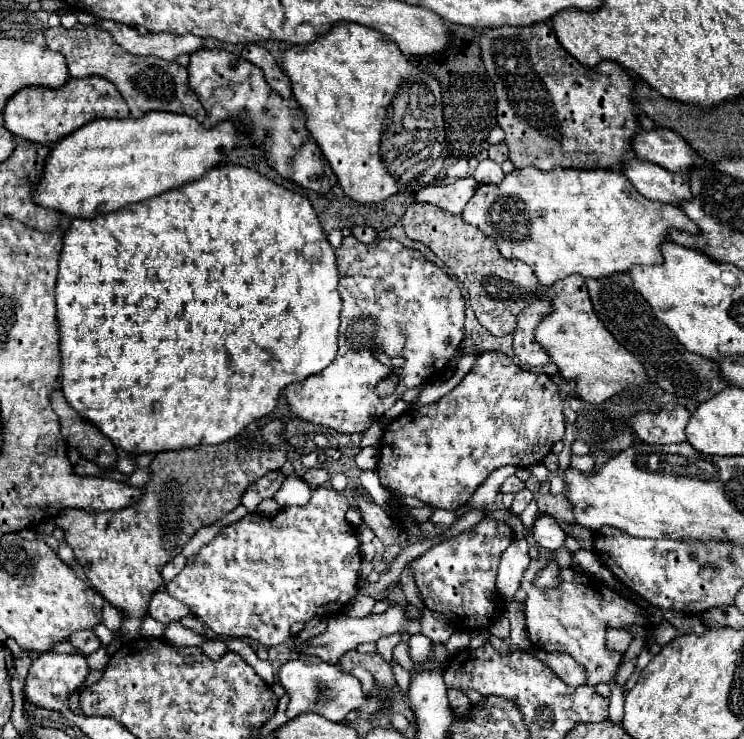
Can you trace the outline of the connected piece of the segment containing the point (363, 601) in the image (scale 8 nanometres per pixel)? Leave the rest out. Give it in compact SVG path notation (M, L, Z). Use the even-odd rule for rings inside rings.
M355 596L349 604L347 604L347 616L369 616L373 612L373 604L375 600L371 596Z

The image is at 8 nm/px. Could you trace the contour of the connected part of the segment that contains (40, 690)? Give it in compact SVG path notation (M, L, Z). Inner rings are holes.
M55 652L39 654L37 658L33 658L33 662L29 666L29 674L25 680L25 698L31 704L37 704L41 708L57 710L67 720L73 722L73 710L69 708L69 696L85 682L87 674L89 674L89 664L87 664L87 656L83 656L83 654L73 654L73 656L55 654Z

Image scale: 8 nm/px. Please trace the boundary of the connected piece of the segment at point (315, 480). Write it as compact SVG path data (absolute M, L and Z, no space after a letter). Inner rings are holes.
M311 468L311 470L305 474L305 480L307 480L309 486L313 486L313 488L323 486L323 484L329 480L329 470L327 470L327 468Z

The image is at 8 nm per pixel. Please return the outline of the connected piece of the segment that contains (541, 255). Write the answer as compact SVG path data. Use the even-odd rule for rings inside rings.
M521 168L521 170L513 170L511 174L505 174L501 184L481 184L477 186L475 194L471 196L471 200L467 202L465 210L461 212L463 220L467 224L473 224L475 228L479 228L485 236L493 238L495 244L499 246L499 252L503 258L519 258L525 264L531 266L531 270L537 274L539 284L541 286L551 286L557 280L567 278L569 274L581 274L585 278L603 278L615 272L627 272L633 264L661 264L661 252L659 252L659 244L663 242L663 236L667 234L669 228L677 228L677 230L687 230L691 234L697 232L697 226L681 212L679 206L675 204L665 204L665 202L657 202L657 200L647 200L645 196L641 196L639 192L635 192L635 188L629 184L629 180L619 172L619 170L575 170L575 168L553 168L549 172L541 172L539 168Z

